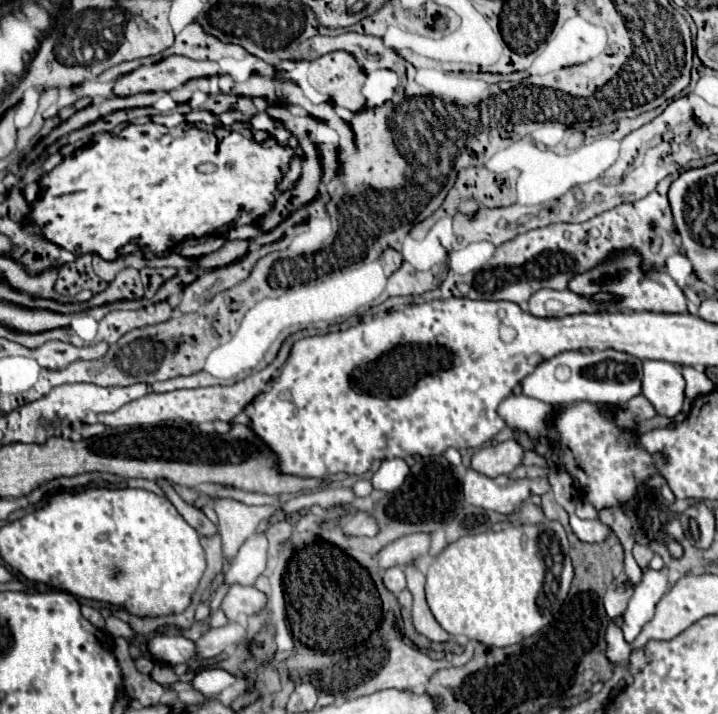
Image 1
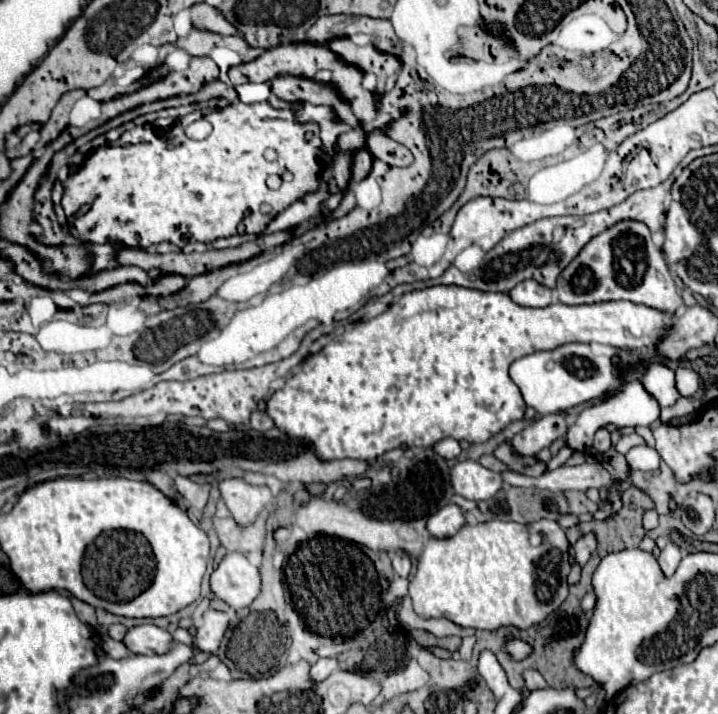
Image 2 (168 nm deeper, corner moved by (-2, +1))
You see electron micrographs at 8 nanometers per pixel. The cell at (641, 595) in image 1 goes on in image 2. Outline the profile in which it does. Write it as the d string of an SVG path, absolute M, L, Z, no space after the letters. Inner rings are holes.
M668 543L662 551L660 551L660 555L658 555L658 563L662 565L662 571L666 573L666 575L670 575L670 573L674 573L674 569L678 567L678 563L680 563L680 559L682 559L682 551L680 551L680 547L676 545L676 543Z

